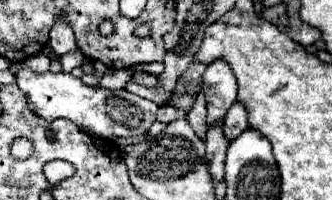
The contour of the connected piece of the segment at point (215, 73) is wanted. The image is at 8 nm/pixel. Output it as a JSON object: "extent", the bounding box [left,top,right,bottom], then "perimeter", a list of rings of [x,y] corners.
{"extent":[200,60,236,126],"perimeter":[[[222,60],[208,64],[204,74],[200,76],[200,92],[206,96],[206,126],[222,124],[228,108],[236,100],[236,82],[230,66]]]}

